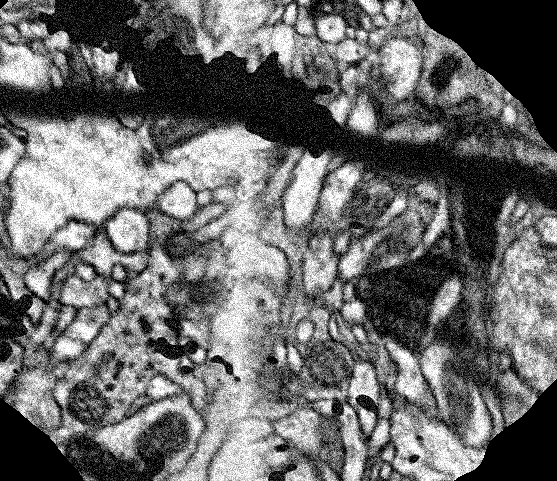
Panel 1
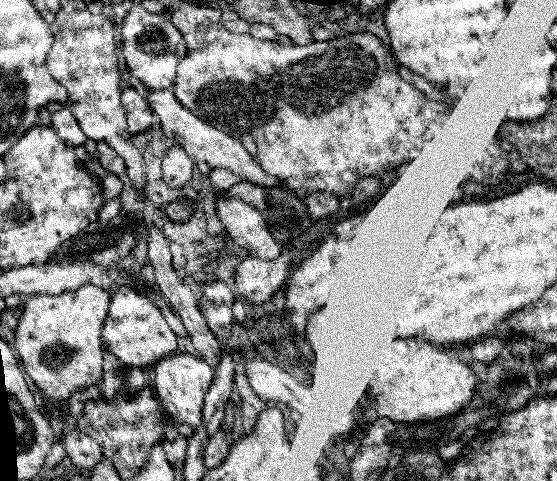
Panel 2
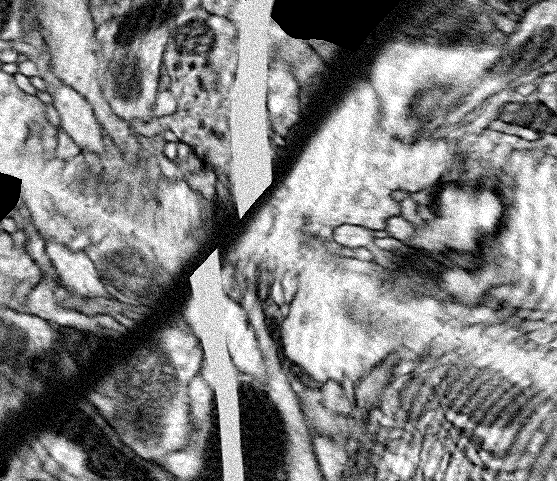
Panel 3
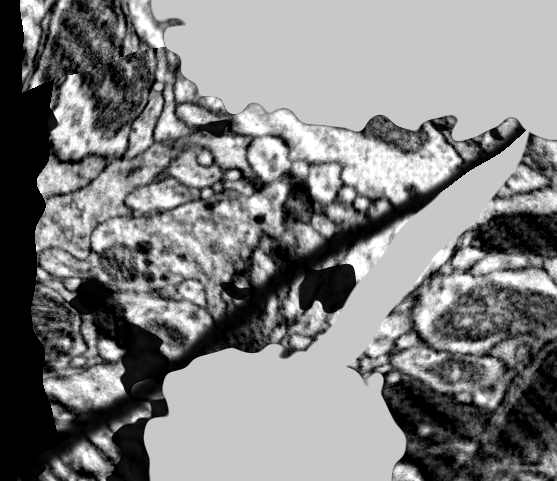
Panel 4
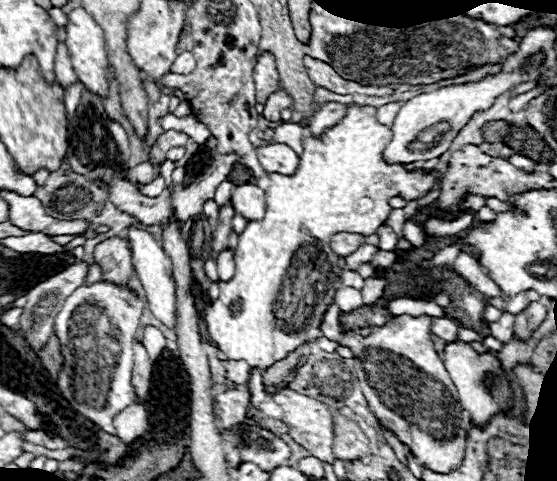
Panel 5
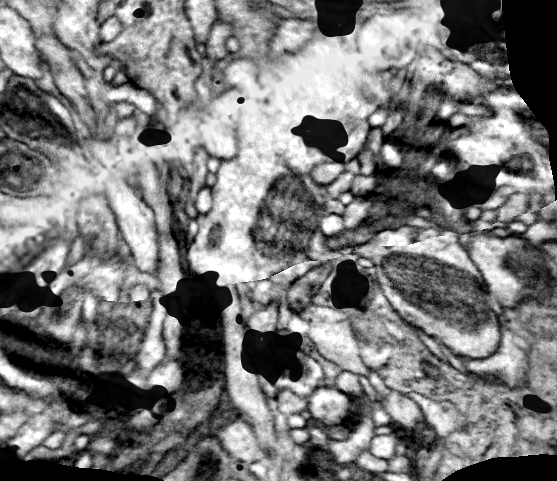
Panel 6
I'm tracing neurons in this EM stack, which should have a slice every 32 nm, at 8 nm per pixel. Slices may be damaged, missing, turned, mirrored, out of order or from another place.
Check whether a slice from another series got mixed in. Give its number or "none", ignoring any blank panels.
2

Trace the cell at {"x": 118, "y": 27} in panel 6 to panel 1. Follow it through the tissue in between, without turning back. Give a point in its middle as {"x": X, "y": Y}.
{"x": 160, "y": 386}

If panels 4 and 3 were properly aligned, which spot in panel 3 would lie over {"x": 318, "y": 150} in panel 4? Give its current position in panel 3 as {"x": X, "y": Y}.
{"x": 280, "y": 205}

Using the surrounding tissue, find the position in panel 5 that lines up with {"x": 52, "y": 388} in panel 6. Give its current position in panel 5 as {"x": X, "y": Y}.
{"x": 28, "y": 405}

